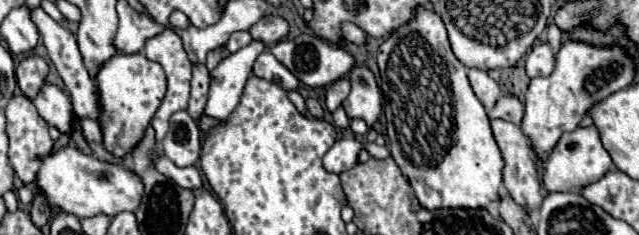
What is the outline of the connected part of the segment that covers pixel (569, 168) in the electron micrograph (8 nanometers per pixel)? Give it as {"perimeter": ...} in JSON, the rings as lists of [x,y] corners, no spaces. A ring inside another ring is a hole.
{"perimeter":[[[595,126],[565,132],[543,164],[543,188],[547,192],[575,192],[585,184],[597,182],[611,168],[611,164],[611,156],[601,146]]]}

